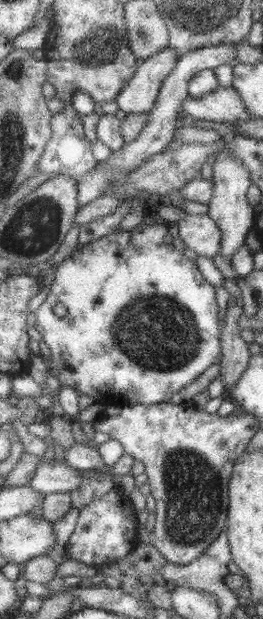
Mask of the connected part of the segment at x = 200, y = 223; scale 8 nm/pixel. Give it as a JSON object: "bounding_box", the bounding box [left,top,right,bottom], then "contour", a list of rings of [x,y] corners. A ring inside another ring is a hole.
{"bounding_box":[176,213,222,260],"contour":[[[184,213],[183,219],[176,225],[186,247],[208,260],[218,257],[222,250],[222,229],[214,218]]]}

